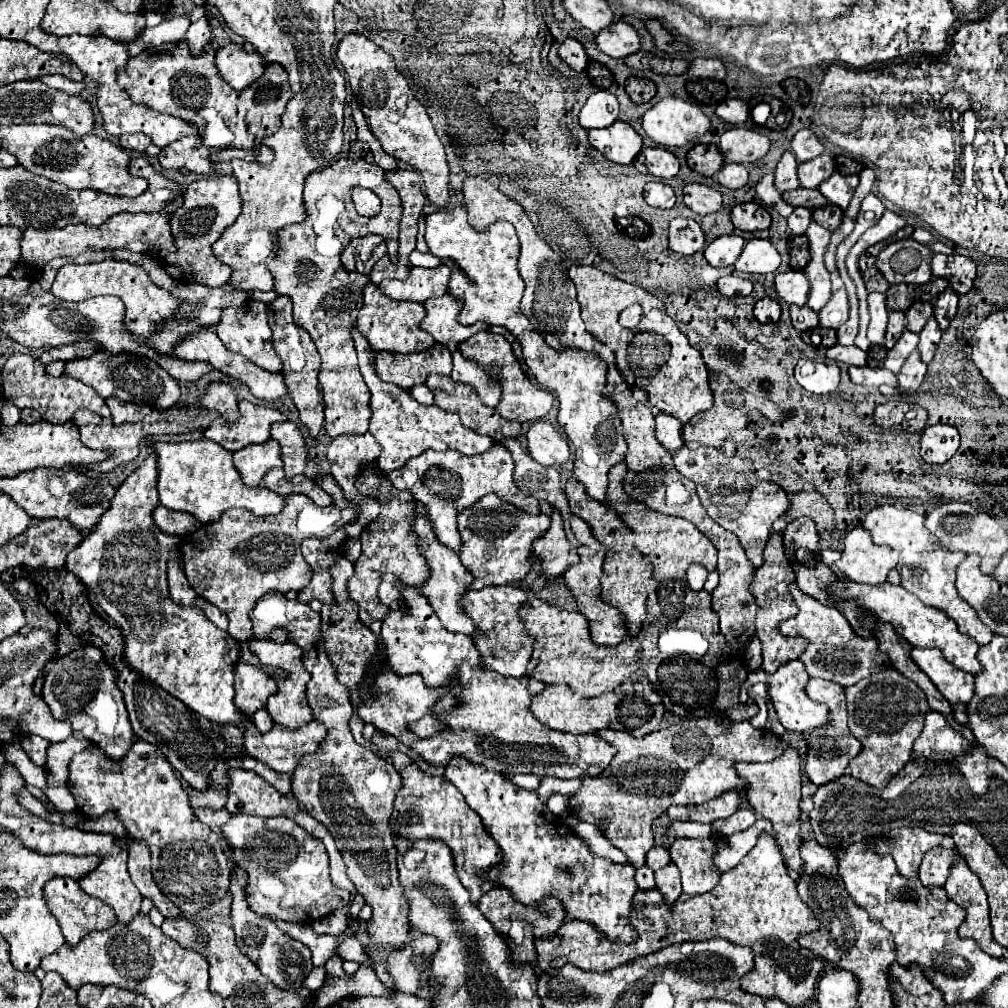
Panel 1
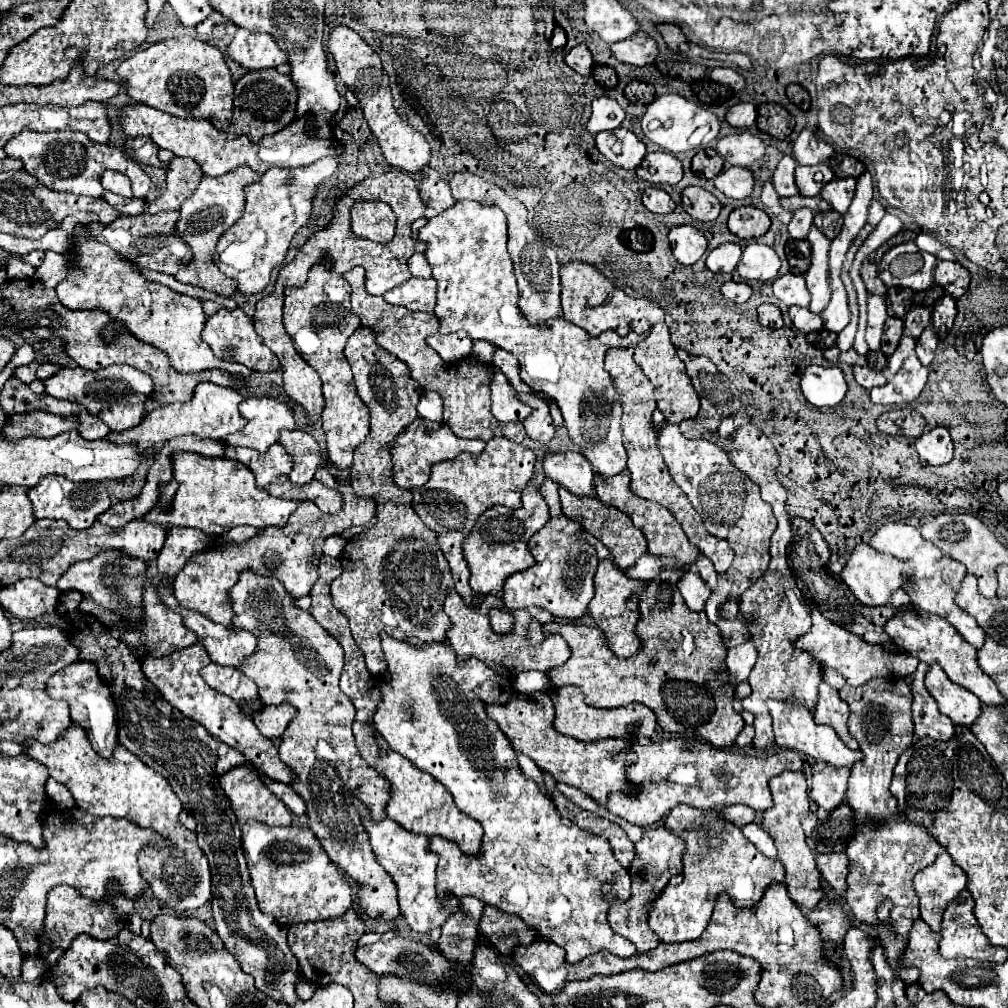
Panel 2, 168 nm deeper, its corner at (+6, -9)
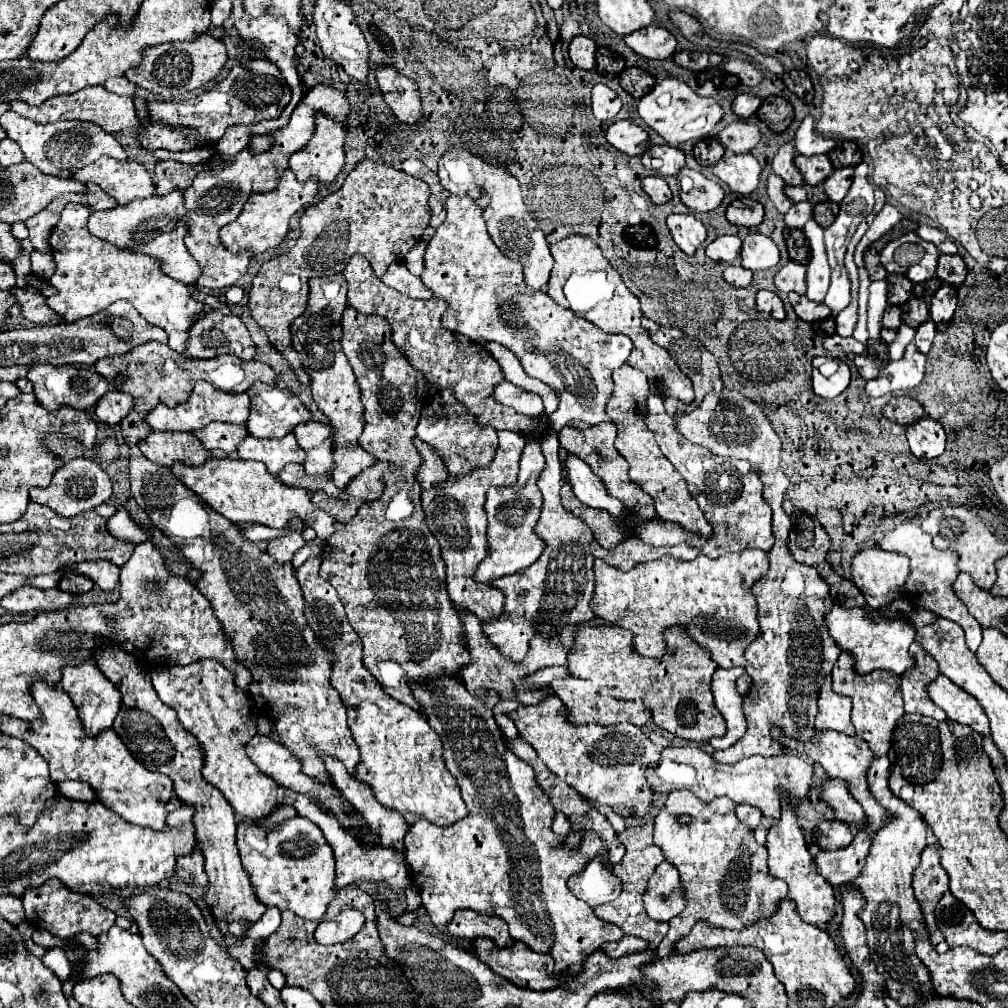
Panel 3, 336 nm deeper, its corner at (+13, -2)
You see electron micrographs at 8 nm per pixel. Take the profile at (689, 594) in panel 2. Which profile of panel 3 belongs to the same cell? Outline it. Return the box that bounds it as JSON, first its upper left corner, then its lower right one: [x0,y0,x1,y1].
[591,549,769,669]

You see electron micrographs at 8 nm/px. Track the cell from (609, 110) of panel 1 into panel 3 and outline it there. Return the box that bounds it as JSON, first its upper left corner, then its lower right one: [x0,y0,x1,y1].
[591,83,623,121]

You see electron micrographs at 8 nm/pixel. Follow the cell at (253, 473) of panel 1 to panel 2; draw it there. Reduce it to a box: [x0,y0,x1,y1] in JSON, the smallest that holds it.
[234,444,292,488]

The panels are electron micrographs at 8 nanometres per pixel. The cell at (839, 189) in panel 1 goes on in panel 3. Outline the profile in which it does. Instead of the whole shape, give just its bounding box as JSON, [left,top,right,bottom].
[823,167,853,203]

